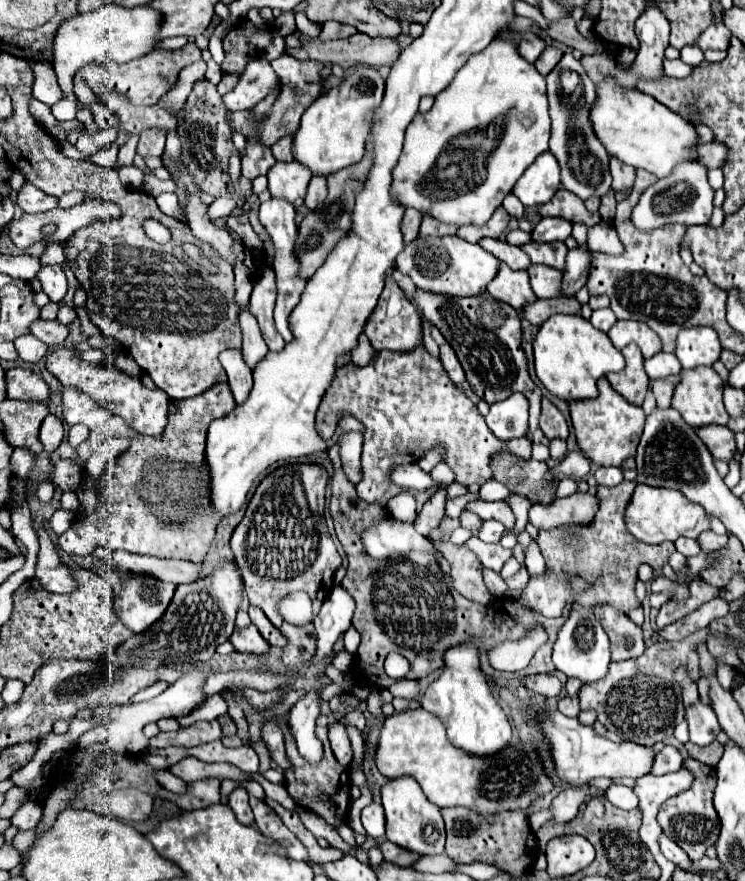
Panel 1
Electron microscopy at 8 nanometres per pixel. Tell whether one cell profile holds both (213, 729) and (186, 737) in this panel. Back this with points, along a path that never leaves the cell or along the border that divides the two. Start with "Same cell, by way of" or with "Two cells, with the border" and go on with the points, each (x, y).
Same cell, by way of (201, 732)

